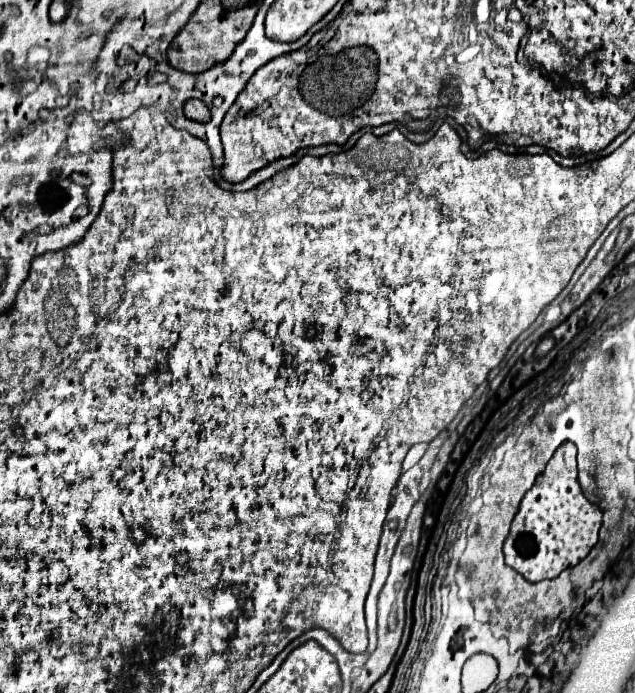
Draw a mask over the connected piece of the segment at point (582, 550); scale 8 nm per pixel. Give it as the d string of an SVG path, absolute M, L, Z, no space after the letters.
M571 442L559 446L537 484L521 500L519 512L505 540L505 562L529 582L557 578L563 570L583 560L599 540L603 512L591 504L577 482L577 448Z

